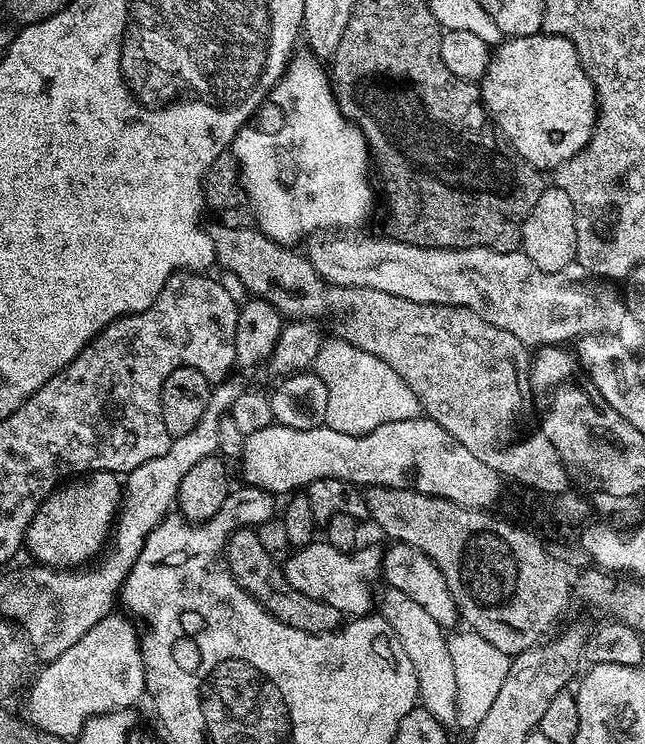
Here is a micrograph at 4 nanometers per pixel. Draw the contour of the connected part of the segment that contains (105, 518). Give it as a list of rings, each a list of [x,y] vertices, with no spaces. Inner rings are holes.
[[[89,472],[61,483],[42,502],[39,512],[34,514],[26,537],[27,551],[32,551],[32,556],[36,559],[33,561],[56,568],[74,568],[95,561],[109,543],[121,503],[122,480],[115,472]]]

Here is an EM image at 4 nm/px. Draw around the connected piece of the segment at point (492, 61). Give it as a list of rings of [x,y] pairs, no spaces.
[[[537,34],[501,39],[491,49],[482,72],[484,77],[478,80],[478,87],[484,107],[488,109],[489,117],[500,135],[526,162],[541,170],[554,170],[562,162],[577,156],[590,142],[598,115],[596,87],[590,82],[578,58],[578,50],[574,50],[566,38]]]

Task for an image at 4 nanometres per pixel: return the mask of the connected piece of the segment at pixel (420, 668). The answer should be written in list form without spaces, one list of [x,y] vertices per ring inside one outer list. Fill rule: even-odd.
[[[389,586],[384,590],[383,596],[382,593],[380,596],[380,615],[391,626],[393,635],[399,640],[403,652],[415,671],[415,676],[418,678],[418,700],[421,707],[424,707],[430,714],[434,714],[434,718],[438,718],[440,724],[455,725],[458,714],[456,677],[447,646],[448,636],[445,629],[421,605],[401,590]]]

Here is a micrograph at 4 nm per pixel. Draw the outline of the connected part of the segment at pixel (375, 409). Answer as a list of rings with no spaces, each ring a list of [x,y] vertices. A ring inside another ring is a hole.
[[[331,339],[321,343],[314,365],[314,375],[326,382],[328,401],[324,423],[327,427],[342,430],[342,434],[364,436],[370,430],[378,430],[378,426],[386,426],[386,422],[415,420],[421,415],[414,390],[382,358],[374,358],[374,354],[366,354],[366,350],[358,350],[358,346],[345,340]]]

